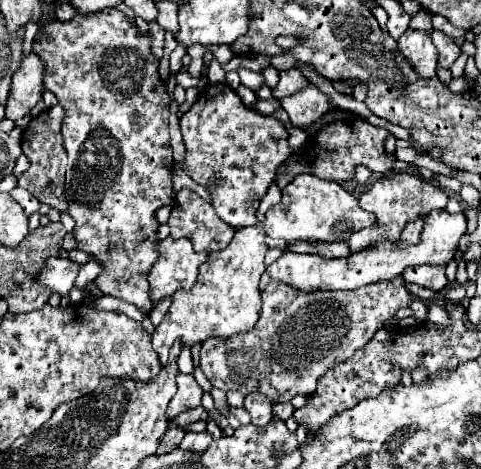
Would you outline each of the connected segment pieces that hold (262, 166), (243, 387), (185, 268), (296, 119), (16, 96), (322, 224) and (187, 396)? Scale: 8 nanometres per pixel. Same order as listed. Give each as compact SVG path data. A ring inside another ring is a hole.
M208 85L198 95L198 99L190 107L190 111L182 115L180 129L182 129L184 145L186 145L184 171L198 185L202 185L210 191L212 207L216 211L216 215L234 229L254 225L258 203L266 195L268 187L272 185L276 167L292 155L292 149L288 147L288 133L286 133L284 125L274 117L260 115L258 111L246 107L242 103L242 99L236 95L236 91L230 89L228 85Z
M396 277L388 283L372 283L368 287L360 287L360 291L300 291L296 287L288 287L286 283L270 281L262 291L262 313L258 323L248 331L240 333L226 343L226 351L220 351L220 337L208 337L200 349L200 369L212 383L222 391L240 391L242 395L262 393L272 403L290 401L294 395L312 395L316 389L316 381L338 363L350 359L356 349L364 347L374 333L384 325L386 319L394 317L394 313L412 303L412 295L404 289L402 277Z
M168 237L158 241L156 249L158 259L148 273L152 305L180 289L190 291L196 283L198 267L208 259L208 253L196 253L188 239L172 241L172 237Z
M308 85L296 91L294 95L284 97L280 105L290 115L294 127L314 123L316 119L320 119L320 115L324 115L330 109L328 97L316 85Z
M30 53L24 57L20 69L12 77L12 95L6 103L6 117L16 121L30 113L30 109L42 99L44 93L44 71L46 63Z
M298 175L284 191L282 201L268 209L264 219L264 233L284 241L348 241L354 231L376 225L376 217L366 213L354 195L340 183L324 181L316 175Z
M178 373L176 375L176 385L178 385L178 391L170 401L168 419L174 419L182 411L198 407L200 401L202 401L202 389L198 387L198 383L196 383L196 379L192 375Z

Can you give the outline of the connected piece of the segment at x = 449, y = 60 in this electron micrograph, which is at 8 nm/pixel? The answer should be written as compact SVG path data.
M432 31L432 43L436 45L438 53L440 53L440 59L438 59L438 65L440 67L450 67L458 55L460 55L460 47L454 43L454 39L450 39L448 35L440 33L440 31Z

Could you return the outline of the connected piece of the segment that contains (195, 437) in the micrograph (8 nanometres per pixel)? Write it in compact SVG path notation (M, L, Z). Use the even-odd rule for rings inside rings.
M188 431L180 443L180 449L188 449L188 451L196 451L196 453L202 453L208 449L208 445L212 443L212 437L208 431L204 433L192 433Z

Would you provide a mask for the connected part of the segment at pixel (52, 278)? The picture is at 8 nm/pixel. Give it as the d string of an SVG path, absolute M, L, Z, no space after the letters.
M64 257L48 259L48 263L40 275L40 281L46 287L50 287L52 291L56 291L60 295L68 295L74 289L74 279L76 279L78 271L80 271L80 265L70 259L64 259Z

